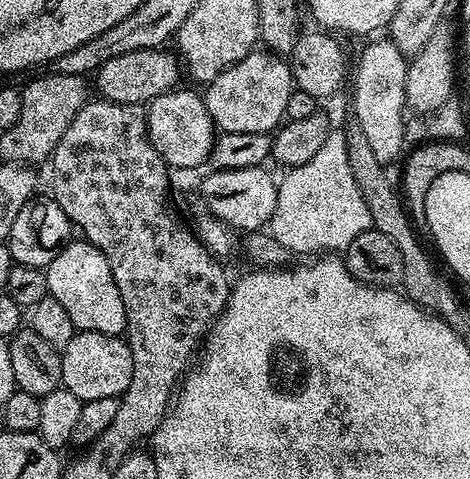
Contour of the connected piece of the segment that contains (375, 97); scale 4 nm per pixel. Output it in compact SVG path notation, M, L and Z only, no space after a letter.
M382 39L373 41L357 57L357 70L352 70L351 85L353 81L353 113L352 116L363 127L367 139L371 143L371 151L375 151L375 159L383 163L390 163L397 156L402 156L401 148L406 148L404 137L405 122L407 120L407 106L405 103L405 88L409 78L409 65L406 57L395 47L392 41Z

